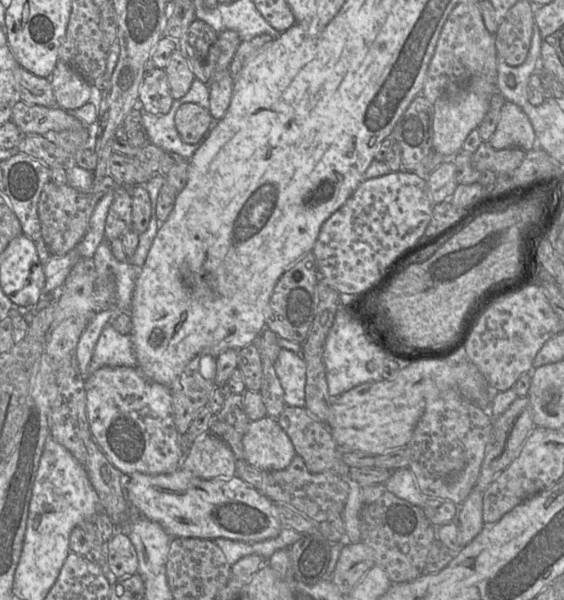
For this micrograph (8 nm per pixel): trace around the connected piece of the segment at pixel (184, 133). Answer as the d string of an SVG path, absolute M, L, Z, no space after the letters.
M196 103L182 104L175 115L176 129L188 144L197 143L208 130L213 117L209 110Z

